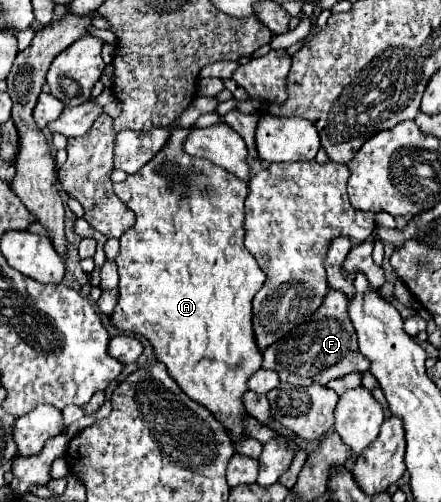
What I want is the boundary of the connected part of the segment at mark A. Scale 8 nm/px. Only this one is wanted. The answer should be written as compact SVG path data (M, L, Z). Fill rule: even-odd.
M173 126L171 128L171 138L167 140L167 146L163 146L163 150L159 150L159 154L155 154L155 158L151 162L147 162L147 166L143 166L139 172L127 176L127 180L115 184L115 194L135 212L137 222L131 230L127 230L119 240L121 240L121 252L117 256L117 268L119 268L119 302L111 314L111 324L121 330L121 332L139 332L141 336L145 336L151 344L153 350L157 354L157 358L167 366L171 378L181 386L181 390L191 396L195 402L203 404L205 408L209 408L219 422L227 428L227 432L231 434L233 440L239 440L243 436L243 426L241 426L241 416L243 416L243 402L241 396L247 390L247 378L257 372L261 368L261 352L255 344L253 338L253 328L251 328L251 300L255 296L255 292L263 286L265 282L265 274L259 268L259 264L255 262L255 258L251 254L247 254L247 248L243 246L245 240L245 228L243 228L243 218L245 218L245 198L249 194L249 188L243 180L231 176L229 172L225 172L223 168L215 166L213 162L207 162L205 158L195 158L189 156L183 150L183 138L187 138L189 128L179 128Z

